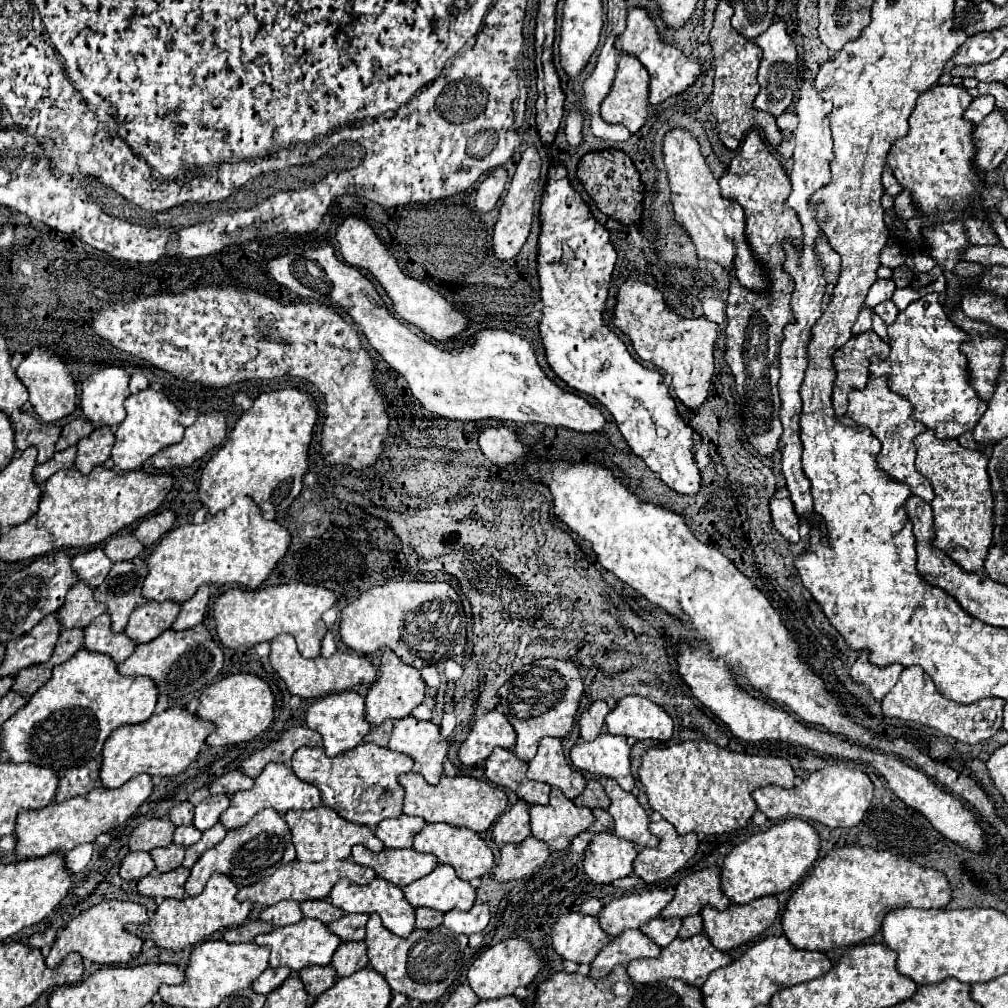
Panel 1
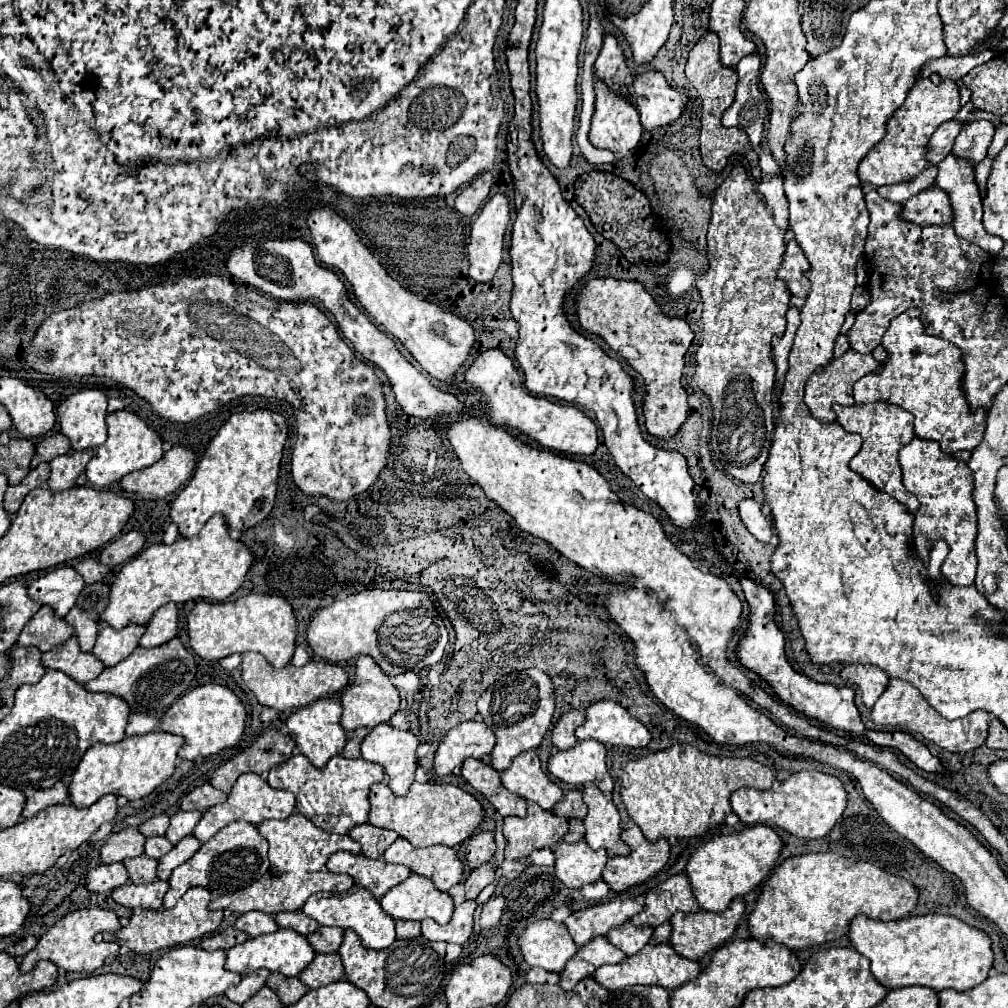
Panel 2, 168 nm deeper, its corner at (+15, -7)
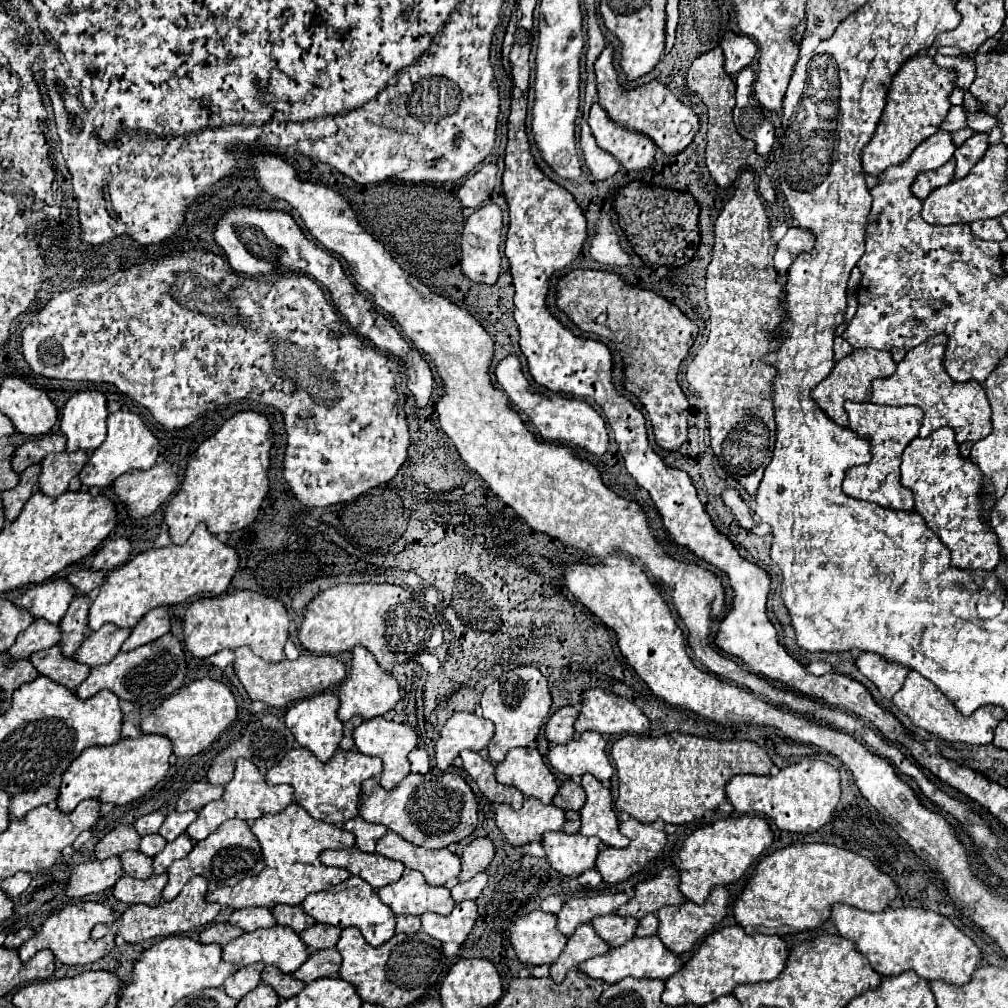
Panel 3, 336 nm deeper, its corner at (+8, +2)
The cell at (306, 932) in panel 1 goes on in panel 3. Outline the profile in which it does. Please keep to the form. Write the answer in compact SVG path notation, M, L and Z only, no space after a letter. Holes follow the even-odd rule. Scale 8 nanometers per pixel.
M275 925L269 929L255 929L253 933L243 933L239 939L233 939L223 947L223 961L237 963L237 965L249 965L251 961L255 963L265 963L265 965L275 965L283 973L293 973L301 967L303 961L309 957L309 949L299 937L299 933L293 933L289 927Z

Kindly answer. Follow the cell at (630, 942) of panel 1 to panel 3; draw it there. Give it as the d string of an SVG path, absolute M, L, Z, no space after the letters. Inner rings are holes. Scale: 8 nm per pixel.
M581 925L569 937L567 947L559 955L559 959L551 965L551 977L557 983L561 983L569 971L579 967L579 963L583 963L585 959L597 957L597 955L605 955L607 949L611 949L611 947L607 943L603 943L603 939L599 939L599 935L595 935L595 929L591 925Z

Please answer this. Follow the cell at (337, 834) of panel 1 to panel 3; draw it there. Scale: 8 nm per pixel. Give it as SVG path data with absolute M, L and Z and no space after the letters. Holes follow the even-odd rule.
M291 803L287 809L283 809L281 813L275 815L263 815L259 817L251 831L255 833L255 837L259 839L261 847L263 847L263 861L269 867L283 867L283 865L291 865L291 863L313 863L315 859L319 859L319 855L329 849L329 845L337 846L337 848L347 849L355 845L355 837L349 831L343 831L337 825L327 825L323 821L315 821L303 807L299 807L297 803Z

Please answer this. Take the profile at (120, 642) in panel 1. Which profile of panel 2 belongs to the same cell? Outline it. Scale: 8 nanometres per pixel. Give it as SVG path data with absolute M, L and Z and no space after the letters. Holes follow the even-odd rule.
M74 636L66 644L44 652L42 666L50 670L60 670L78 684L90 682L104 670L104 664L100 664L96 656L92 656L90 652L80 652Z

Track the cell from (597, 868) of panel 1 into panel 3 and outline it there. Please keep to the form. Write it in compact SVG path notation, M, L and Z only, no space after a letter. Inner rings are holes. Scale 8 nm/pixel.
M555 831L543 835L543 847L555 871L577 877L589 869L595 869L601 841L579 833L567 835L565 831Z

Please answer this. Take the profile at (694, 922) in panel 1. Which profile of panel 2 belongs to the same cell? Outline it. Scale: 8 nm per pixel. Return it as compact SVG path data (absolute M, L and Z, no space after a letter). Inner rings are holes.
M664 922L664 924L660 924L660 926L654 928L650 944L664 944L664 942L668 942L668 936L670 936L670 924Z

